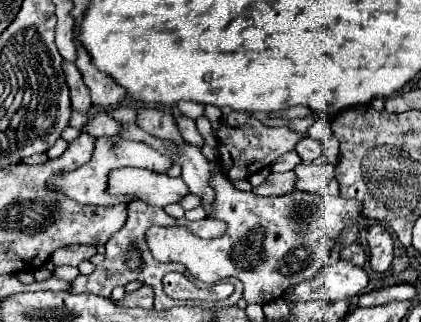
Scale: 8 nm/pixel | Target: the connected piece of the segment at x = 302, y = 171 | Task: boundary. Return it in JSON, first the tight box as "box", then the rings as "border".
{"box":[295,164,335,192],"border":[[[299,164],[295,166],[295,174],[297,174],[297,190],[303,192],[321,192],[335,176],[335,168],[331,164]]]}

